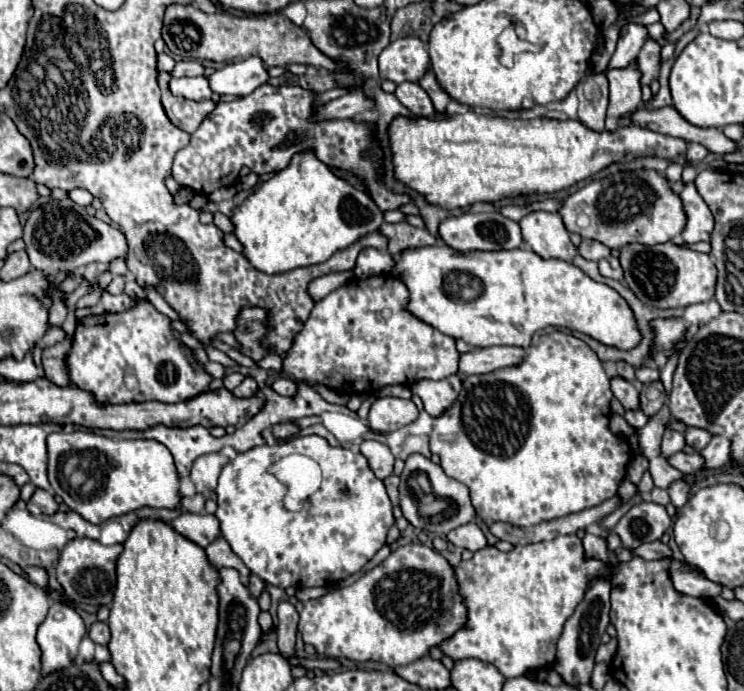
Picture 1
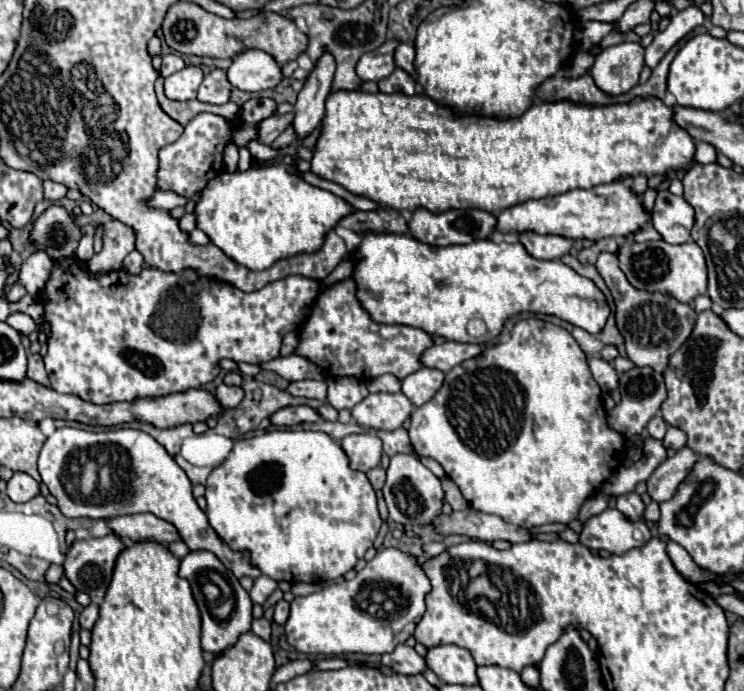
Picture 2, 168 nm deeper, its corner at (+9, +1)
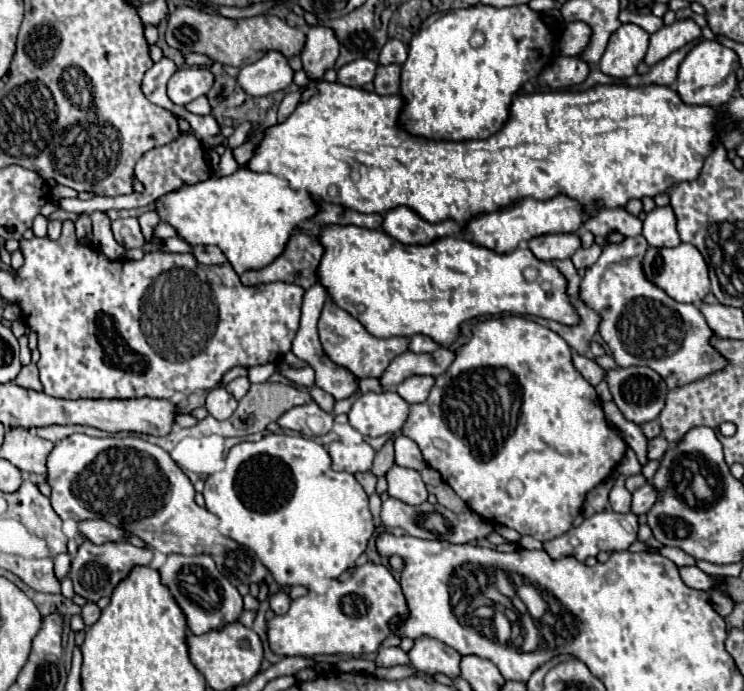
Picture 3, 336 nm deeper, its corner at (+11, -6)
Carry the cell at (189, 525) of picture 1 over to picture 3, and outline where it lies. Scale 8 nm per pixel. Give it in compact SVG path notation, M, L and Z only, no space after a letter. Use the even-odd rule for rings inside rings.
M88 519L80 523L80 531L96 545L102 543L116 543L116 541L126 541L126 531L122 527L112 527L112 523L102 521L102 519Z

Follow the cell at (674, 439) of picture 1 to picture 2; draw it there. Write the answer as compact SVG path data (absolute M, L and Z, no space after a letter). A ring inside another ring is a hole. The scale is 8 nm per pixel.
M656 414L656 416L650 420L650 424L646 426L646 432L648 432L652 438L662 440L662 436L666 434L666 422L664 422L664 418L662 418L660 414Z

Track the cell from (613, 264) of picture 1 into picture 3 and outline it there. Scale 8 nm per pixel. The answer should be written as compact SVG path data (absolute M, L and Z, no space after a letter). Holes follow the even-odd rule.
M642 235L638 237L626 237L620 245L608 245L604 247L600 259L586 269L586 275L582 277L580 285L580 297L588 307L598 311L602 315L600 323L600 335L606 341L606 345L612 351L612 357L620 367L630 365L644 365L652 367L670 389L698 381L706 377L708 373L714 373L726 365L726 361L710 347L708 339L712 335L712 329L708 327L704 315L696 305L690 303L676 303L672 297L664 295L656 285L652 285L644 273L642 273L642 259L646 253L646 239Z

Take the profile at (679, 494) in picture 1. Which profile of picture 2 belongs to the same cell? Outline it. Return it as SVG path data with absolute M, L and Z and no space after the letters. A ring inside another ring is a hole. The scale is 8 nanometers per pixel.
M682 448L676 452L676 456L664 460L648 478L648 494L654 502L664 502L674 496L678 490L678 484L686 478L686 472L690 472L694 460L698 460L698 454L690 448Z

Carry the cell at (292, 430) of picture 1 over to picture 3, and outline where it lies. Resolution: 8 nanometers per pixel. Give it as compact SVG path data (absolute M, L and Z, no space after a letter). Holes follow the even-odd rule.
M314 401L308 405L300 405L300 407L292 407L290 411L286 411L278 421L276 421L282 429L292 429L298 431L302 435L308 437L316 437L316 435L326 435L332 429L334 417L326 411L322 411Z

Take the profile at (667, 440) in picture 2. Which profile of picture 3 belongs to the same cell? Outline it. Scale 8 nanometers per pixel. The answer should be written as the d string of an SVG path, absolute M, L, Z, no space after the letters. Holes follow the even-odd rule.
M658 435L656 439L652 439L650 443L648 443L648 457L650 459L662 459L664 457L664 451L668 449L670 445L668 445L668 441L664 439L664 435Z

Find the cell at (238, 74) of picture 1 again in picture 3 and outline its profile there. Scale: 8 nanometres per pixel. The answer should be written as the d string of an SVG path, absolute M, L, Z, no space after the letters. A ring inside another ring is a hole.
M270 51L256 63L244 65L238 73L238 85L252 97L264 97L286 89L292 83L294 71L282 53Z

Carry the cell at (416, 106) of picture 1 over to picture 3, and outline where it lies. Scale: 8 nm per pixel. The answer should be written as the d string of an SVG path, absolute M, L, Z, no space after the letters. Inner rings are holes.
M378 65L374 79L374 89L378 95L398 95L400 93L400 65Z

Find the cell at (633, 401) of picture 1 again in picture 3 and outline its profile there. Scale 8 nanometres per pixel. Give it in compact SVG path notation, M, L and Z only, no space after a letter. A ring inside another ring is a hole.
M574 353L574 367L582 373L582 377L584 377L592 387L596 387L600 381L606 379L606 371L604 371L594 359L588 359L588 357L584 357L584 355Z

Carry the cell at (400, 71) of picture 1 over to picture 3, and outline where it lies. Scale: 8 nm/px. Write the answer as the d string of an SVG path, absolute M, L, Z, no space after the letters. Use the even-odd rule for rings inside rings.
M358 59L342 69L338 69L338 83L348 85L348 87L362 87L364 83L372 83L376 77L376 67L378 63L370 59Z

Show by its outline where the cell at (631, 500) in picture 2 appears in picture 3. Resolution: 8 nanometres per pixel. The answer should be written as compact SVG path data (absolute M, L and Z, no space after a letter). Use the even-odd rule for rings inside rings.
M620 473L618 479L616 479L616 485L612 487L610 491L610 507L616 511L616 513L628 513L630 511L630 505L632 505L632 495L626 491L624 487L624 481L626 481L628 475Z

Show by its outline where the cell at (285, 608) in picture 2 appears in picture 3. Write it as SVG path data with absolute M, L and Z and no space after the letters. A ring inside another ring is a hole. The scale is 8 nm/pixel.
M278 591L276 595L270 597L270 607L272 607L272 611L274 611L276 615L284 615L284 613L288 611L288 607L290 607L290 597L288 597L286 593Z

